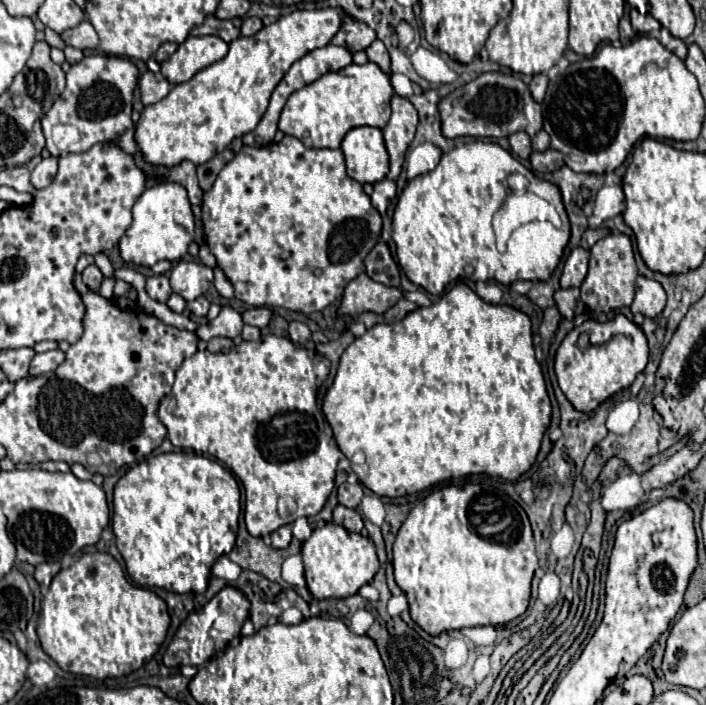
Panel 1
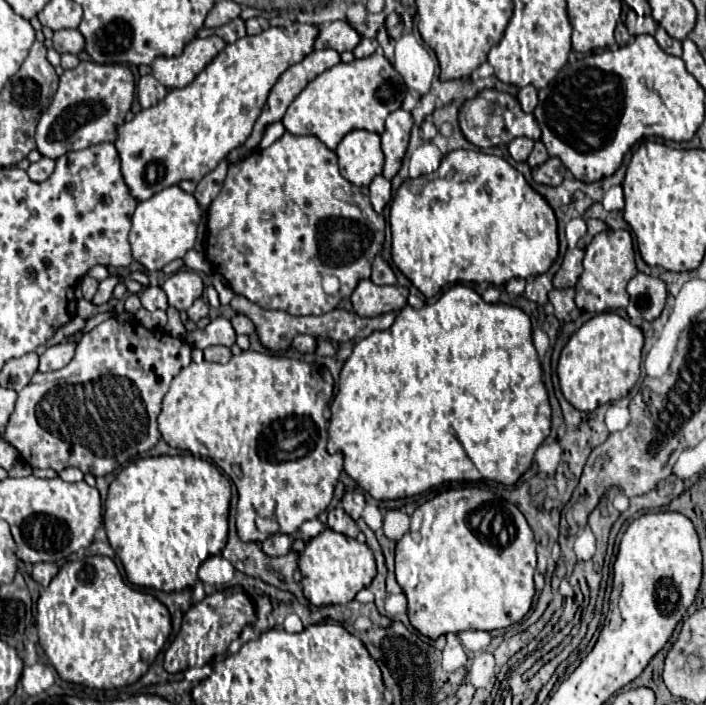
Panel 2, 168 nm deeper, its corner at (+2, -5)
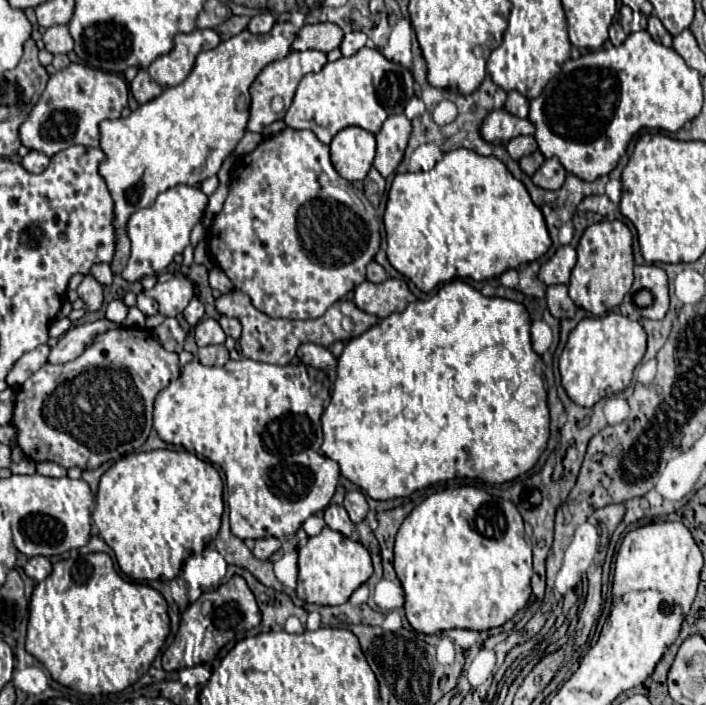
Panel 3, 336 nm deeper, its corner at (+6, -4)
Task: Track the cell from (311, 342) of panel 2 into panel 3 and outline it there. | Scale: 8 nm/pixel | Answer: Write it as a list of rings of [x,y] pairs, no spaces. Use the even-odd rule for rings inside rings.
[[[302,344],[298,348],[298,360],[306,366],[314,366],[320,370],[328,370],[328,368],[336,368],[336,358],[322,346],[318,344]]]

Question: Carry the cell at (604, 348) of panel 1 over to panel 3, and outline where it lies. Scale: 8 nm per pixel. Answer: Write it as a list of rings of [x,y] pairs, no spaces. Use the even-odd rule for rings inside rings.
[[[608,312],[602,318],[584,318],[570,332],[560,356],[562,386],[576,404],[590,408],[600,398],[622,392],[630,384],[634,368],[644,358],[644,352],[646,332],[640,322],[634,322],[618,312]]]

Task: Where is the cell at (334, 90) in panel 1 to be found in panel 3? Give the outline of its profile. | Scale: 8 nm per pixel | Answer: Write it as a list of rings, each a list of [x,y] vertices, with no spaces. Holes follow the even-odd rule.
[[[360,48],[350,58],[328,62],[320,72],[306,74],[296,90],[294,102],[284,116],[290,128],[312,130],[320,142],[330,140],[348,126],[364,128],[376,134],[390,114],[402,114],[406,102],[414,96],[414,76],[402,64],[386,60],[378,48]]]

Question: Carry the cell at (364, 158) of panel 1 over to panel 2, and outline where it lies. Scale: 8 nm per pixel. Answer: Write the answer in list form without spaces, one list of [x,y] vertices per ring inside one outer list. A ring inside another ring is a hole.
[[[350,131],[336,147],[340,173],[356,187],[366,187],[382,173],[384,155],[380,135],[370,131]]]

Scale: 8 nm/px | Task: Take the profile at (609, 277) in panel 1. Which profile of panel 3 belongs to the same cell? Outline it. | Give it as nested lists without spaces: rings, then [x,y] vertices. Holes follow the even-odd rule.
[[[620,220],[594,222],[584,230],[576,248],[578,260],[576,266],[572,268],[568,284],[568,294],[576,306],[592,312],[594,316],[602,316],[622,302],[622,298],[626,296],[626,292],[632,288],[634,282],[632,242],[634,240],[630,228]]]

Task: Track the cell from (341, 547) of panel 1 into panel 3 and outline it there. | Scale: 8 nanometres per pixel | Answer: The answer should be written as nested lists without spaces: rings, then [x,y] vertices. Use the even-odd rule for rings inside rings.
[[[326,526],[318,536],[308,538],[308,542],[298,550],[298,572],[296,594],[300,600],[320,606],[340,606],[348,602],[352,592],[372,576],[372,560],[360,542],[354,542]]]

